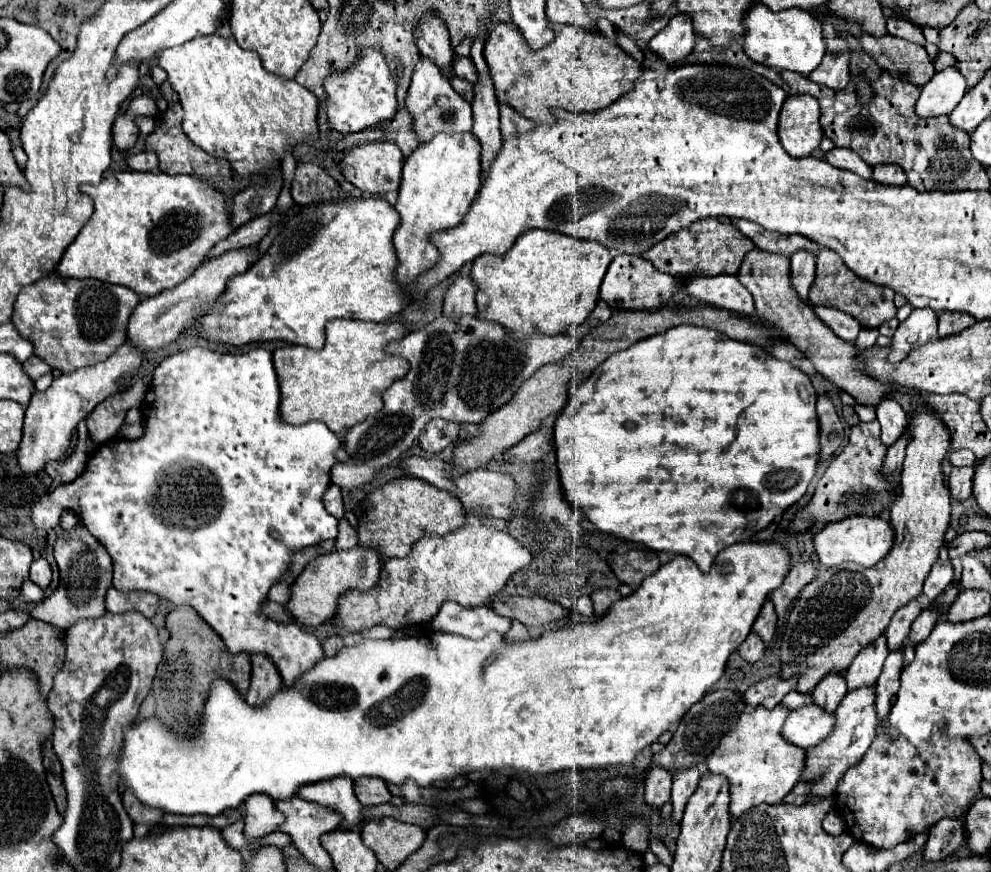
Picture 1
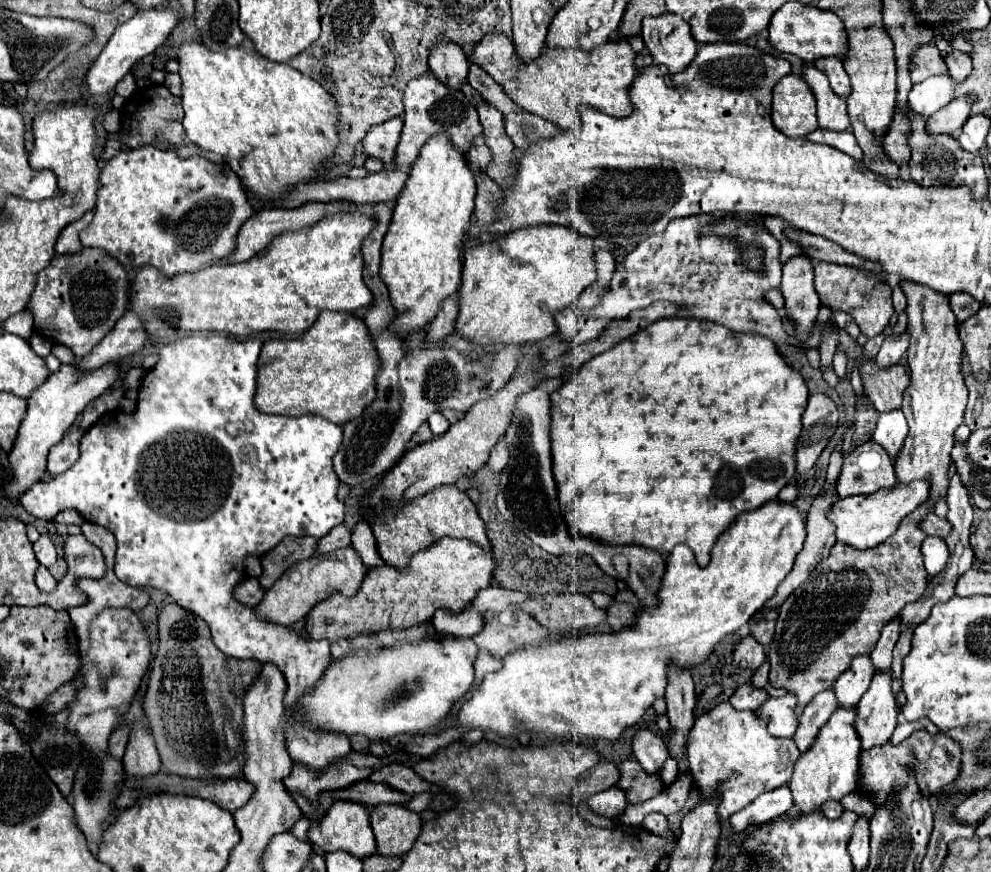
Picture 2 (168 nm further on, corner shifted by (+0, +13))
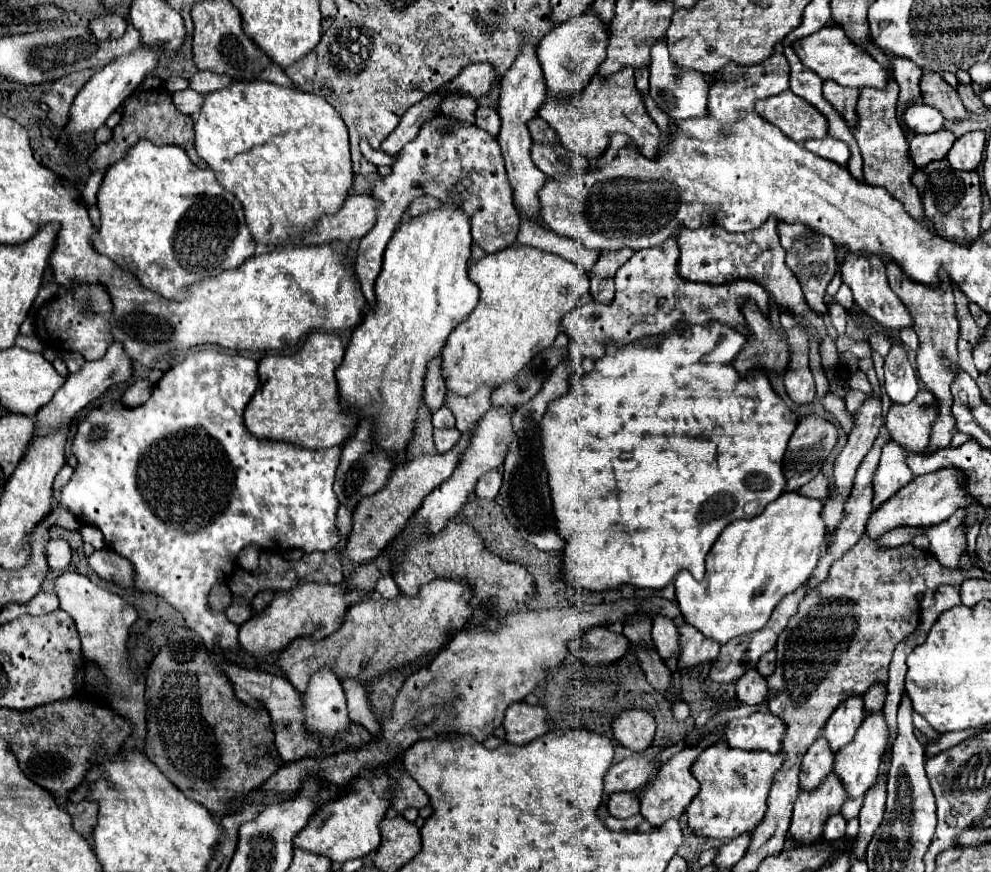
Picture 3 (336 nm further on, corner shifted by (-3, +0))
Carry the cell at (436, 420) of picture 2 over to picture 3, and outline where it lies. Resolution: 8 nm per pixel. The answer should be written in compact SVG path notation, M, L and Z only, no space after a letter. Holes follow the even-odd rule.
M435 429L433 437L435 437L437 453L447 453L449 449L455 447L455 443L457 443L459 437L461 437L461 433L459 433L457 429Z

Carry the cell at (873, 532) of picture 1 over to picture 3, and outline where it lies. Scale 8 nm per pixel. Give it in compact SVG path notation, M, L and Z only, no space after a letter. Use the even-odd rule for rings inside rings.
M943 467L923 477L913 477L913 481L907 487L899 489L887 503L883 503L883 507L873 511L873 515L867 521L869 537L875 541L877 535L883 535L885 531L901 525L911 525L911 527L935 525L949 519L957 509L967 509L975 501L975 497L967 495L965 483L967 479L959 467Z

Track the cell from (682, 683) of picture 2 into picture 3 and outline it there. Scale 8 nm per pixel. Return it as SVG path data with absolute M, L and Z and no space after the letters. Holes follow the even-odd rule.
M663 615L653 617L653 641L661 657L667 657L671 653L679 655L679 633L671 619L663 619Z

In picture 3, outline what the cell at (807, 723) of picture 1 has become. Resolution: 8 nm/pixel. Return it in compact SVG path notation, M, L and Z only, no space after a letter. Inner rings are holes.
M757 711L745 719L733 719L723 735L729 747L747 751L779 753L779 739L783 739L783 721L769 711Z

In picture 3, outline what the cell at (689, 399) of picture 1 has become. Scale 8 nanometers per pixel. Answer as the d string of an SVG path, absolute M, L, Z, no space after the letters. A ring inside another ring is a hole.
M711 321L703 325L687 325L685 329L687 329L685 335L663 333L663 335L649 337L641 345L627 343L621 347L615 343L607 343L607 351L603 357L595 361L595 367L589 373L573 375L569 393L555 399L555 403L547 407L547 413L539 423L541 443L543 443L543 463L549 475L557 535L565 541L563 555L561 555L563 573L565 573L563 577L577 589L601 593L609 589L619 589L623 585L631 585L635 589L659 591L667 583L671 583L675 575L683 569L687 569L697 581L701 581L705 577L705 555L709 553L709 549L713 547L721 531L735 519L757 517L785 489L781 461L787 449L787 439L797 427L797 415L789 411L789 407L771 389L767 377L761 371L751 371L747 379L739 379L739 373L735 371L735 367L731 367L731 359L735 359L735 355L745 343L743 333L719 321Z

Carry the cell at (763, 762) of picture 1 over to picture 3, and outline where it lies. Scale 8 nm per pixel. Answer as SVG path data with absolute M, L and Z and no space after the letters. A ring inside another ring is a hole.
M723 741L703 749L691 767L693 777L701 785L699 793L685 809L691 833L727 841L753 831L763 821L767 811L767 791L771 789L771 779L781 765L783 755L729 749Z

